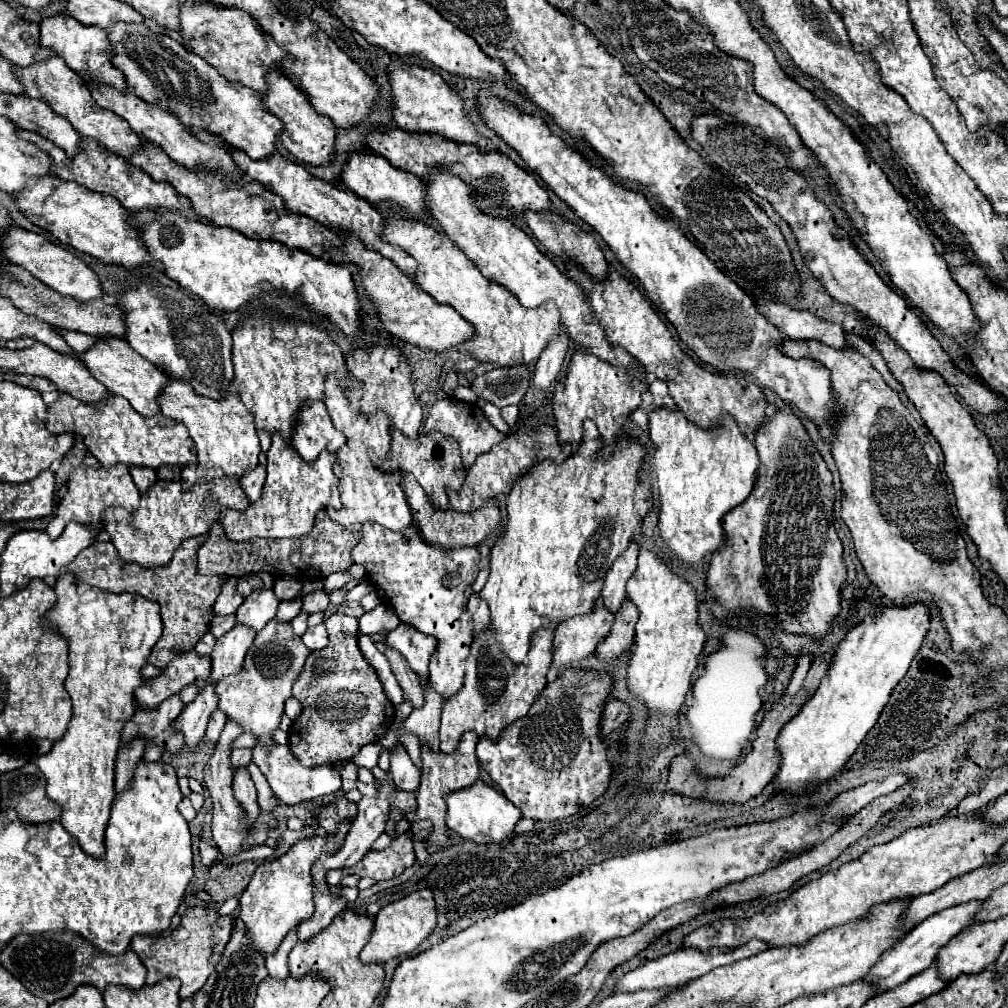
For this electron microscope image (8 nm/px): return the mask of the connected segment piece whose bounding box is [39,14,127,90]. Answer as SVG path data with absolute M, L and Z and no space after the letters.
M65 14L45 18L39 24L39 28L41 28L39 44L43 48L47 46L55 54L59 54L67 62L67 66L71 66L75 72L79 72L91 86L109 84L109 86L115 86L119 90L127 90L125 76L115 66L111 66L111 44L107 40L107 32L103 28L79 24L79 20L65 16Z

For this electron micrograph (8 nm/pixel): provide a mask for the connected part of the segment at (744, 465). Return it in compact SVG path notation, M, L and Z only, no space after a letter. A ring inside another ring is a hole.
M655 408L649 412L649 436L653 452L645 474L659 486L661 536L681 560L701 562L723 544L721 518L751 494L759 468L757 450L727 414L717 428L703 430L679 410Z

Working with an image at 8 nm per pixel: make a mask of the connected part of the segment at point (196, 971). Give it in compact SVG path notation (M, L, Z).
M193 906L181 916L181 924L167 936L135 936L131 948L139 954L147 968L147 984L155 984L165 976L175 976L181 980L181 998L193 996L215 970L215 964L229 942L233 930L233 918L221 916L215 906Z

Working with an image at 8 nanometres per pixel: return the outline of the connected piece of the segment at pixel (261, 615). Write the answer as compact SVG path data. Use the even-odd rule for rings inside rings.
M259 588L245 598L245 602L237 610L237 622L247 624L255 632L263 630L263 626L275 618L279 600L273 588Z

